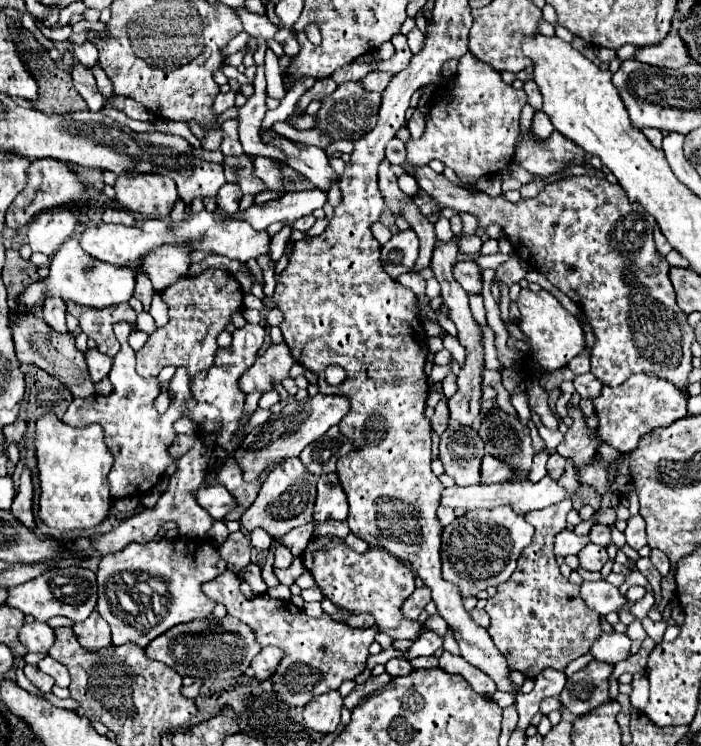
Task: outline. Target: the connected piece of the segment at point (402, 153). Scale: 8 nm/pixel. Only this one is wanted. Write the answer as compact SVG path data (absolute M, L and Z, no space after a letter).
M392 138L386 146L386 160L390 164L402 164L406 160L406 150L404 150L404 142L398 138Z

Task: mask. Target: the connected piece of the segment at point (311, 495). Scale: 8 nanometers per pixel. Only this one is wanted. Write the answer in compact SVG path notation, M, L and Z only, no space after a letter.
M286 458L278 462L262 484L262 492L258 494L256 502L242 514L240 524L252 532L254 528L264 528L270 536L282 536L296 526L314 522L314 498L316 498L316 476L310 474L300 458Z

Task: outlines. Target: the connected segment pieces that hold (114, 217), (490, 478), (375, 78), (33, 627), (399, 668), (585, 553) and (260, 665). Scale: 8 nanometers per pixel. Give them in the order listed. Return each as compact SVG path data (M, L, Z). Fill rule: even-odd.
M106 210L102 214L102 222L106 224L124 224L124 226L134 226L136 218L128 210Z
M490 454L484 456L482 460L482 484L494 484L494 482L506 482L514 478L514 470L506 466L500 458L494 458Z
M372 72L366 78L362 78L360 82L364 84L364 88L368 92L382 92L382 90L386 90L386 86L388 86L392 76L394 74L390 74L390 72Z
M32 622L22 626L20 642L28 648L28 652L48 652L54 644L54 630L44 622Z
M392 658L392 660L386 662L386 672L388 672L390 676L396 678L396 676L412 674L414 668L412 668L412 664L410 664L408 660L404 660L404 658Z
M588 544L588 546L584 546L584 550L578 554L578 558L580 558L580 568L590 570L590 572L598 572L598 570L602 570L602 566L606 564L608 554L606 554L606 548L604 548L604 546Z
M266 646L262 648L262 652L252 660L252 670L254 670L254 676L264 682L268 680L274 670L278 668L278 662L282 660L282 650L274 648L274 646Z

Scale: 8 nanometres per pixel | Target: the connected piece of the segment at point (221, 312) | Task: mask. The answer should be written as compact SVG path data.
M208 268L200 276L184 276L176 284L160 292L162 300L170 308L170 322L148 336L146 344L138 350L138 374L142 378L158 376L168 364L186 366L190 376L200 370L208 370L214 364L216 336L232 322L236 312L244 310L244 292L238 280L224 270Z

